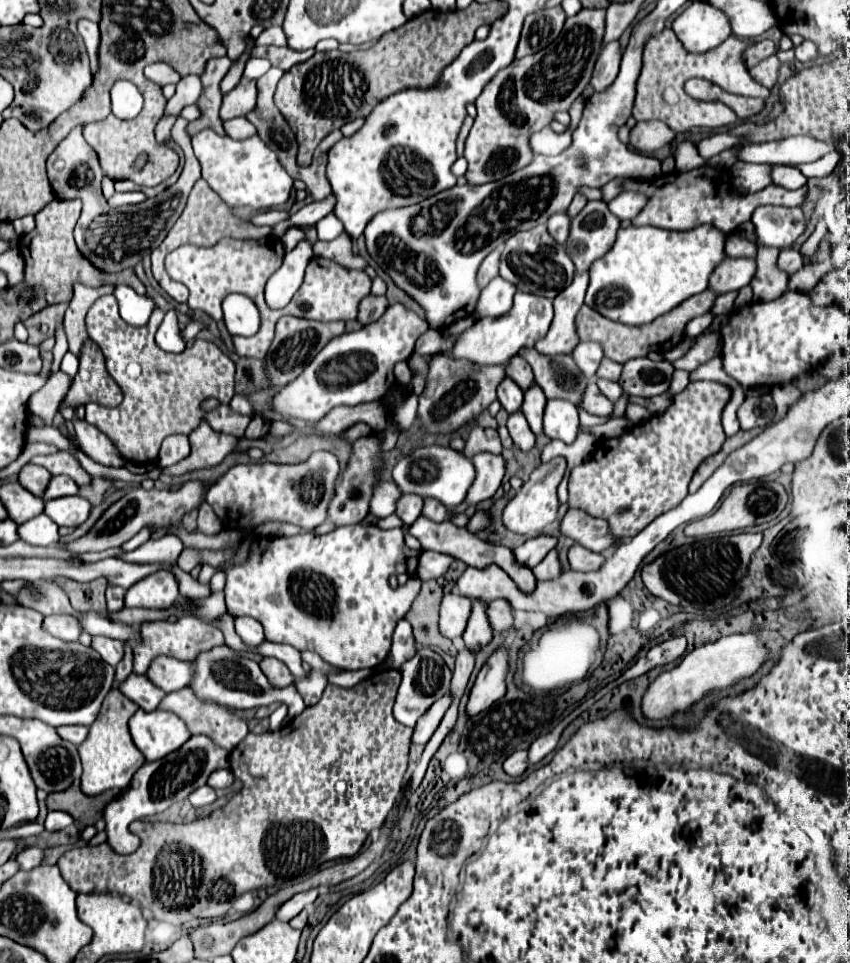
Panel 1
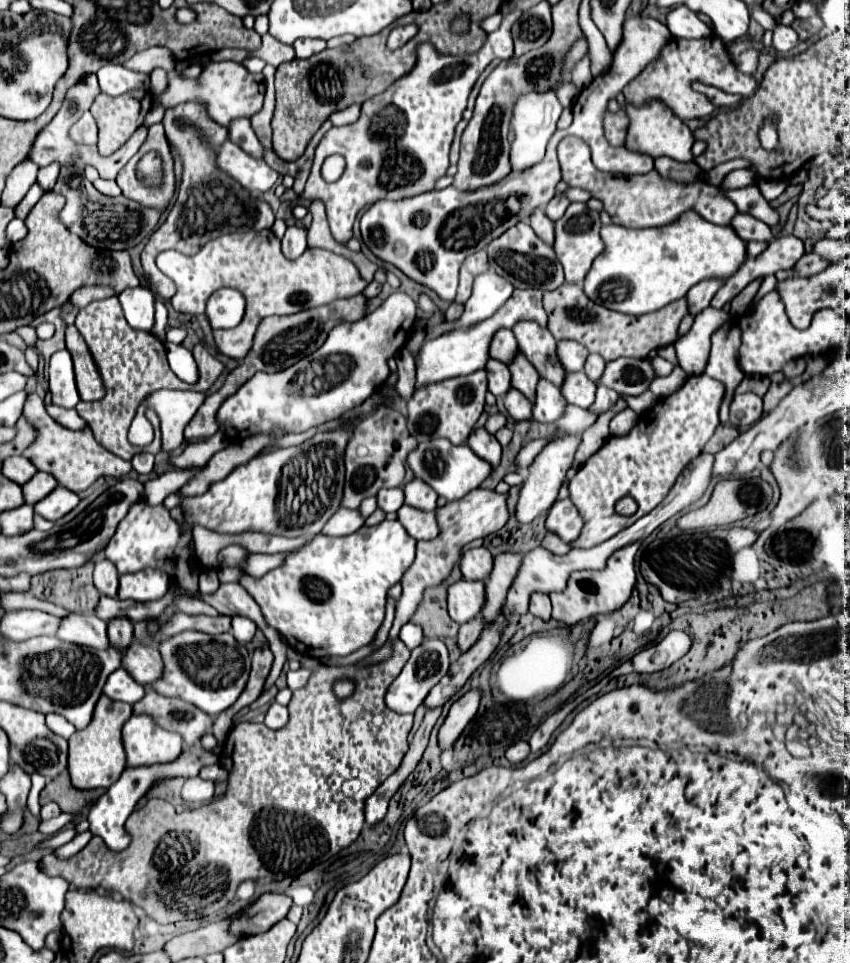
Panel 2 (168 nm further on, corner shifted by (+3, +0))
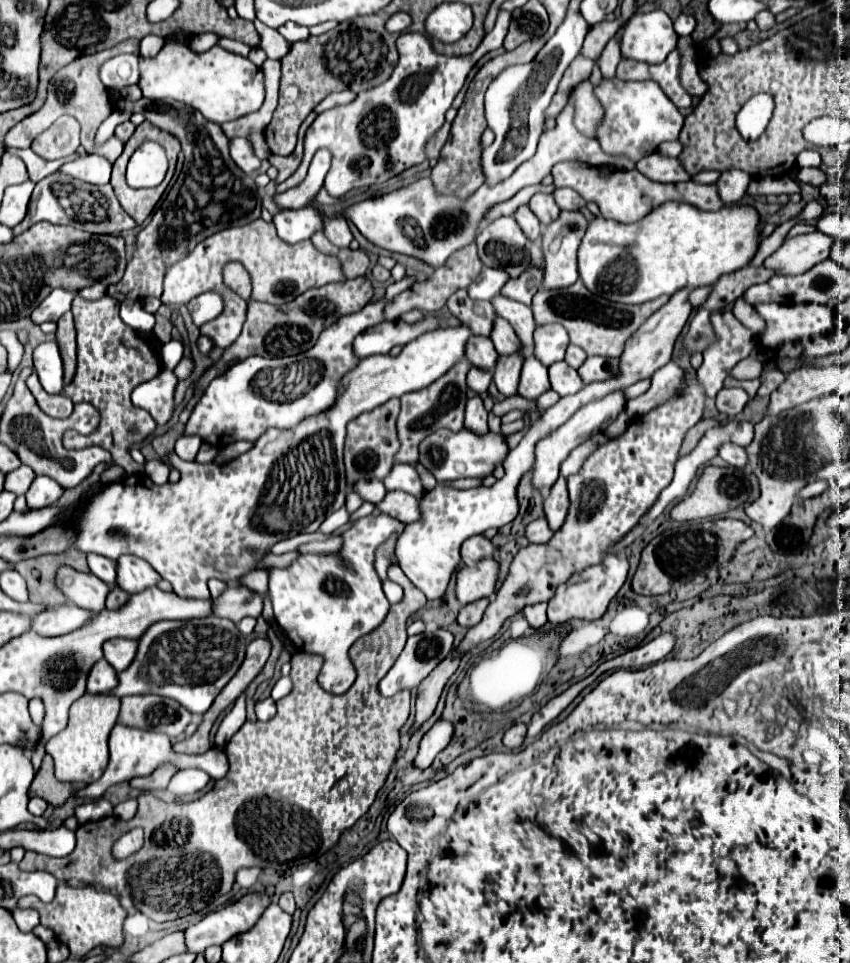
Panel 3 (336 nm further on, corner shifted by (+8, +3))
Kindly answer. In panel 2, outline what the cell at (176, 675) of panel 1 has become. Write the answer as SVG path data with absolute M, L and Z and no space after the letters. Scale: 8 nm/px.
M132 643L122 659L124 669L132 675L132 679L140 685L150 685L164 675L164 661L160 659L160 651L156 645Z

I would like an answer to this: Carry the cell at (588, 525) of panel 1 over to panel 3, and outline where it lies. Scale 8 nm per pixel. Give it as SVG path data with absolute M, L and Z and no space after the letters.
M559 476L559 480L551 486L549 496L545 498L545 518L549 522L549 528L557 532L567 516L569 510L569 496L567 496L567 484L565 478Z

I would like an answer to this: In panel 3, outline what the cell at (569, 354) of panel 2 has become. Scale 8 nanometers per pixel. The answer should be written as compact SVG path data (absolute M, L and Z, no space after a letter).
M543 324L535 328L533 342L535 342L535 348L533 348L535 358L541 360L541 364L551 366L553 362L559 362L565 358L569 336L561 328L561 324Z

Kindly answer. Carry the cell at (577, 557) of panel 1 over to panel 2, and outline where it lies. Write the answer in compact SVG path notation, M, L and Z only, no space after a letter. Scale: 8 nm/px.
M550 533L550 535L544 537L542 547L546 547L548 551L552 551L552 553L556 553L556 555L566 555L566 553L572 549L568 543L564 543L564 541L562 541L558 535L554 535L554 533Z

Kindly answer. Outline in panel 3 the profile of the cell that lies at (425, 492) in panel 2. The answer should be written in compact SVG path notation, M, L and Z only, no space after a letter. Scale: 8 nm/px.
M395 464L391 472L383 478L383 484L387 490L401 490L415 498L423 494L423 484L411 464Z

